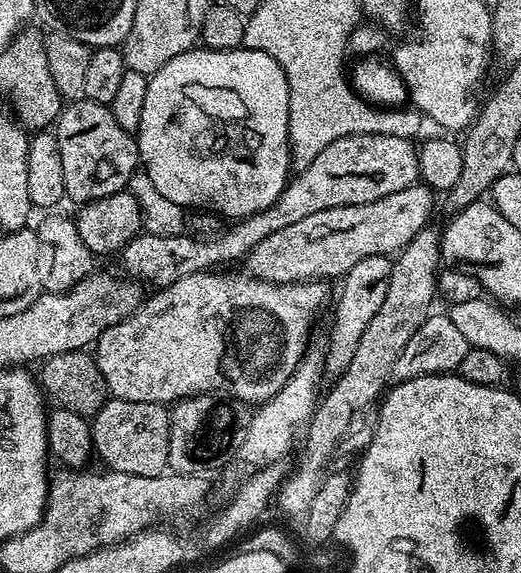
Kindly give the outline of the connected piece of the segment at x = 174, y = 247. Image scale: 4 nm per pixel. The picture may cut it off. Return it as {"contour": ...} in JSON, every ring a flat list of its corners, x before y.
{"contour":[[355,134,354,136,342,136,334,140,334,144,326,144,310,164,299,172,289,177,282,196,270,208,262,212,250,215,231,223,229,230,216,234,213,238,191,238,188,232,175,234,174,236,154,236,153,234,139,233,131,238,119,251,118,259,128,270,141,274,152,288,163,288,182,280,182,276,197,274,203,270,219,267,219,262,236,262,247,259,248,254,266,240,273,232,279,232,286,228,286,224,298,224,310,216,310,212,322,212,326,208,342,208,354,204,370,204,374,200,382,200,382,196,390,196,390,192,402,192,402,188,410,188,420,182,420,169,418,168,418,156,420,155,417,143,411,138,402,136,378,136,377,134]]}

